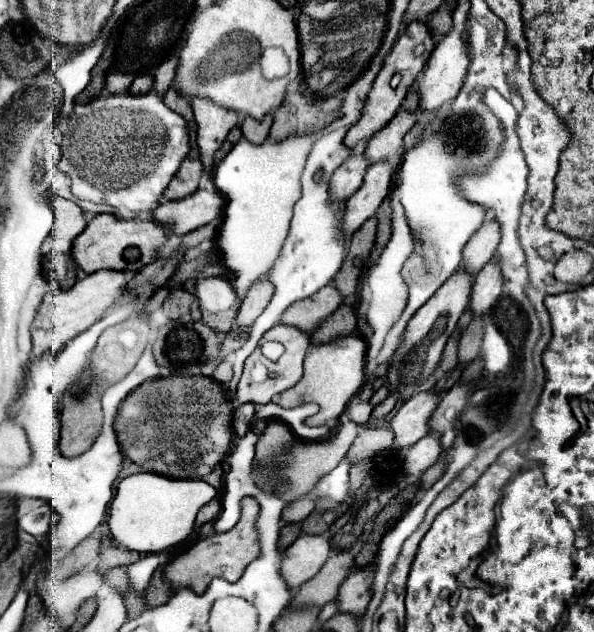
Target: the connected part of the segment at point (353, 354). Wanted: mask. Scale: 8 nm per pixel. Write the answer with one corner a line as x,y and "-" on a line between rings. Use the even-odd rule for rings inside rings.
341,336
327,344
311,346
305,356
305,374
299,388
311,392
311,402
321,406
321,424
335,428
347,402
365,382
365,350
367,344
359,336

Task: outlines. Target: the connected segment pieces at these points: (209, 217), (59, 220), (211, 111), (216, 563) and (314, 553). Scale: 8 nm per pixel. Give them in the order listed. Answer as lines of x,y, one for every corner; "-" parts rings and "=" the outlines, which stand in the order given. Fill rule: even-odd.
197,190
181,200
167,200
155,212
153,220
163,220
175,228
175,236
183,236
199,226
213,222
225,206
225,198
217,190
=
47,194
47,202
53,206
53,212
55,212
55,228
43,246
43,254
51,256
57,252
69,252
73,246
73,240
87,226
85,212
75,202
55,194
=
201,96
191,98
191,104
197,120
197,144
199,144
201,160
205,170
211,170
213,154
219,150
229,130
239,122
239,114
=
245,498
243,500
243,510
241,510
241,520
239,524
223,534
213,534
205,540
199,540
191,550
185,554
177,556
167,568
165,576
171,580
173,588
191,588
195,594
203,594
213,578
225,578
227,582
237,582
243,576
243,570
249,566
259,556
259,534
257,534
257,514
259,514
259,504
255,498
-
243,556
245,556
245,566
243,566
=
301,534
289,548
281,564
283,578
295,590
303,582
311,580
331,554
331,544
325,536

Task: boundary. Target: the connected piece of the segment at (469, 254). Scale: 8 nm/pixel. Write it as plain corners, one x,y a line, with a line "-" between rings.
485,220
479,232
469,240
467,248
463,250
463,264
461,268
467,268
467,272
479,272
493,256
501,240
501,228
497,220

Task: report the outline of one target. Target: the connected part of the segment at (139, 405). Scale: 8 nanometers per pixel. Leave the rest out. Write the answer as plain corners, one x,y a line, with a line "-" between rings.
167,376
147,380
123,400
115,418
115,432
123,454
147,472
169,478
205,476
205,482
223,486
223,470
213,470
213,466
231,452
235,438
231,420
231,400
217,380
207,376

